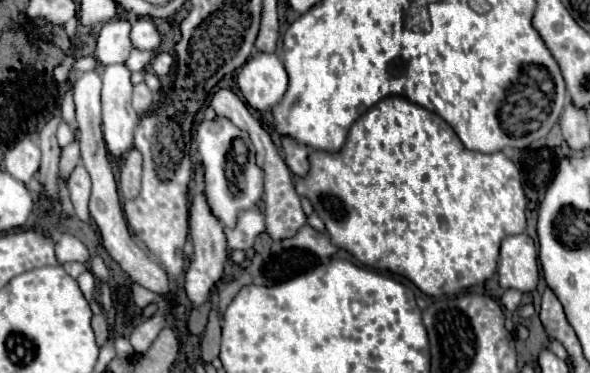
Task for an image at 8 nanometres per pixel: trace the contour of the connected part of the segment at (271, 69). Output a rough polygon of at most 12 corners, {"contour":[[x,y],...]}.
{"contour":[[257,54],[237,74],[251,108],[269,112],[287,90],[277,54]]}

